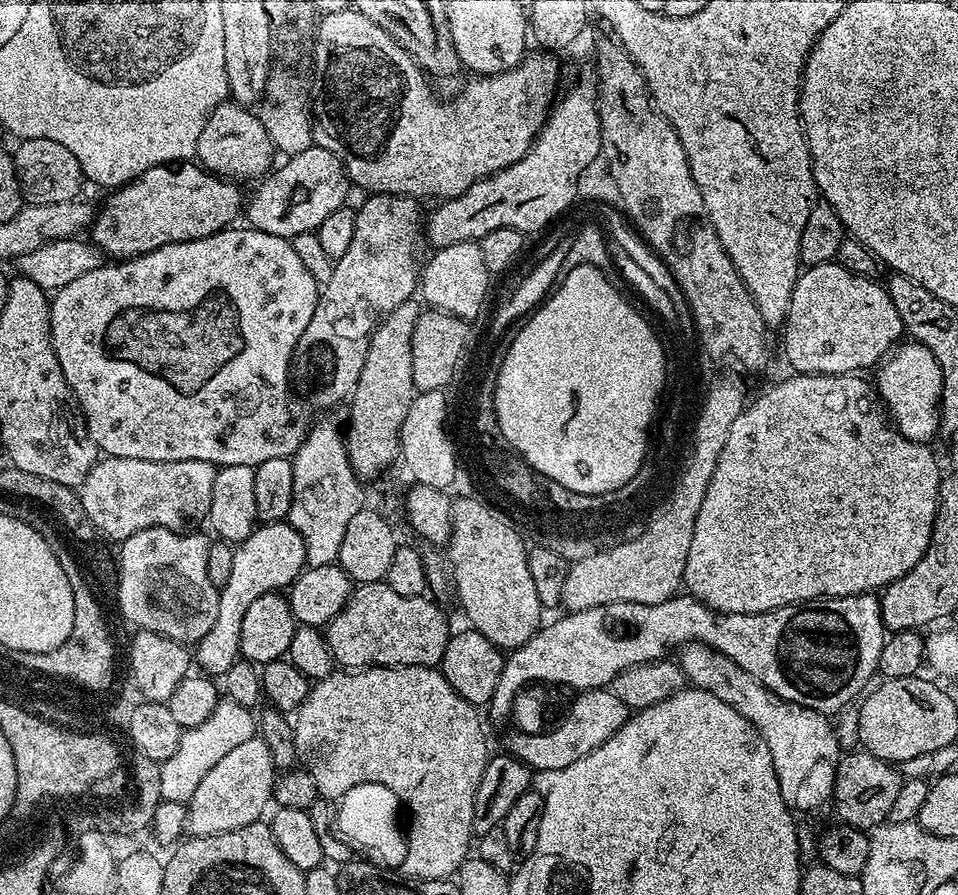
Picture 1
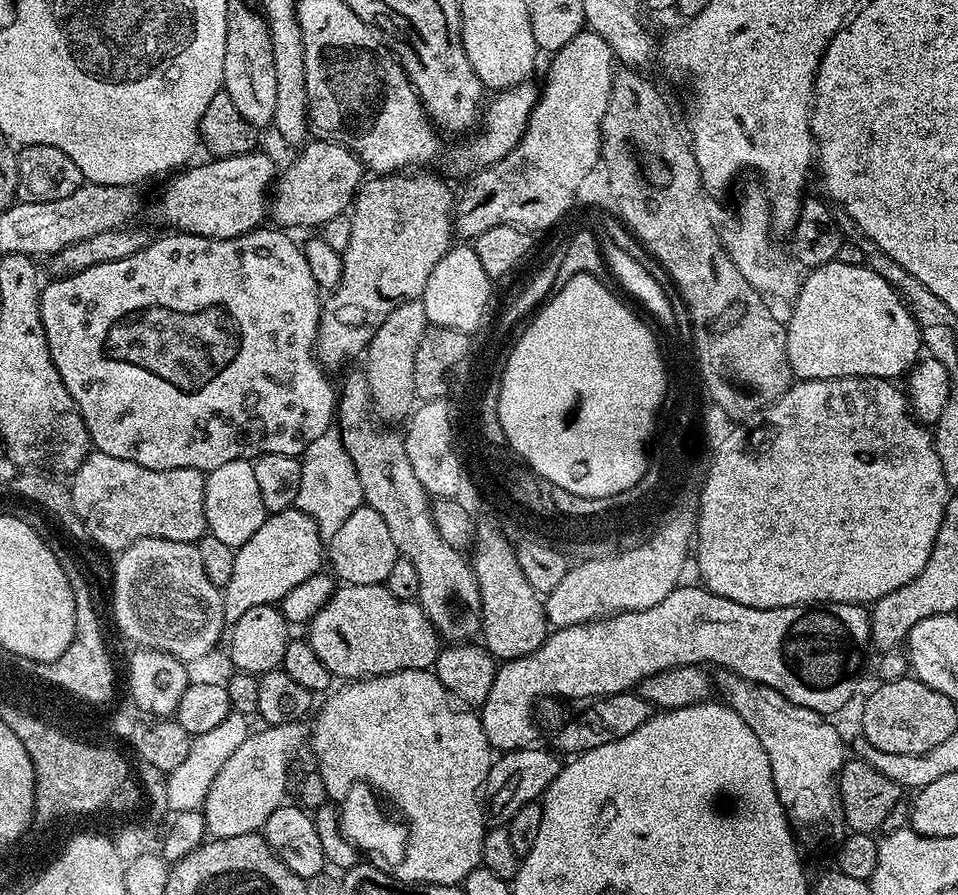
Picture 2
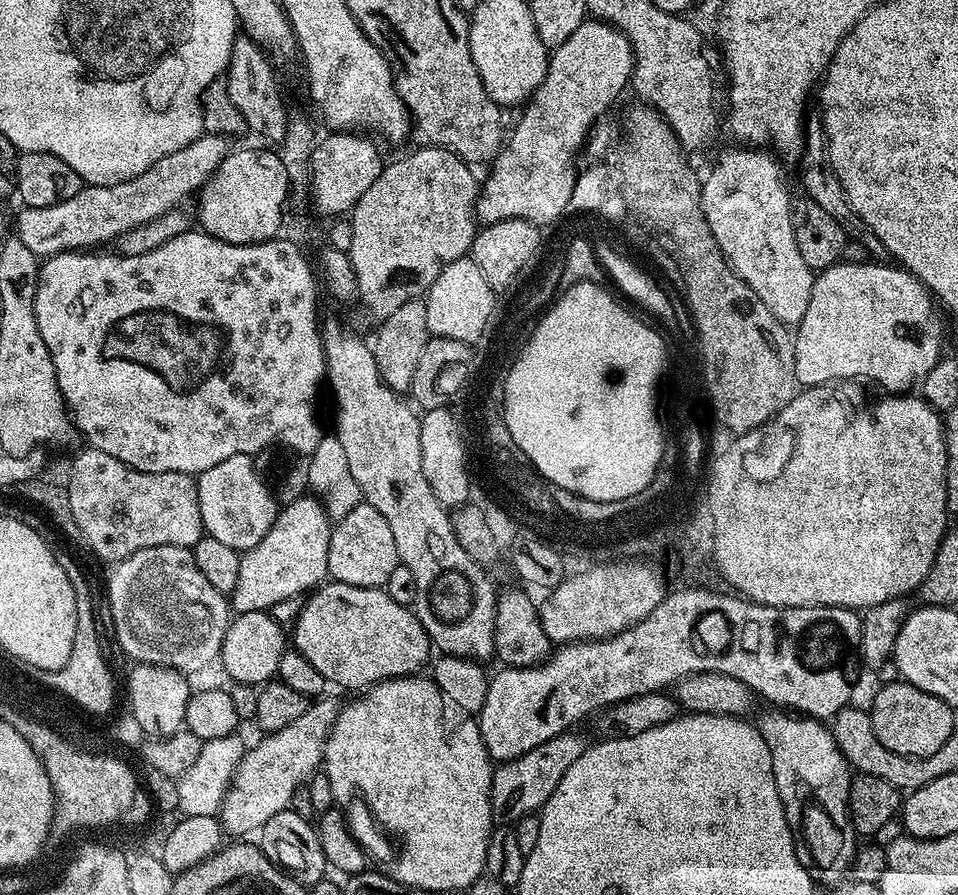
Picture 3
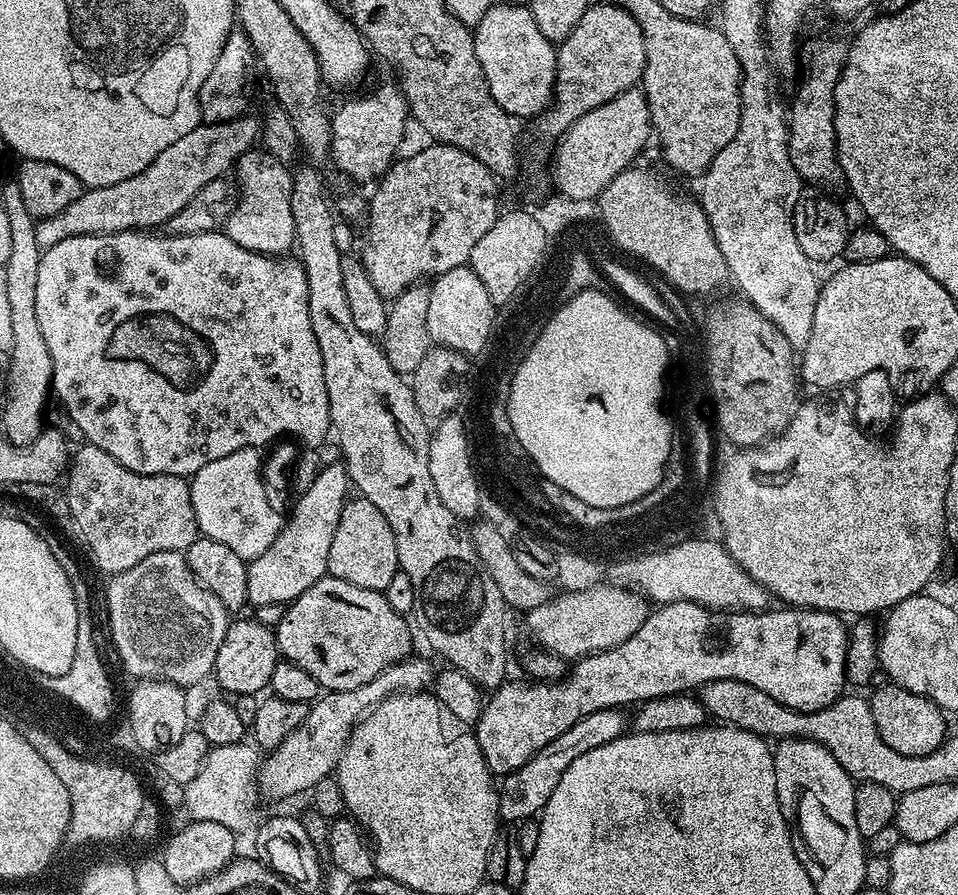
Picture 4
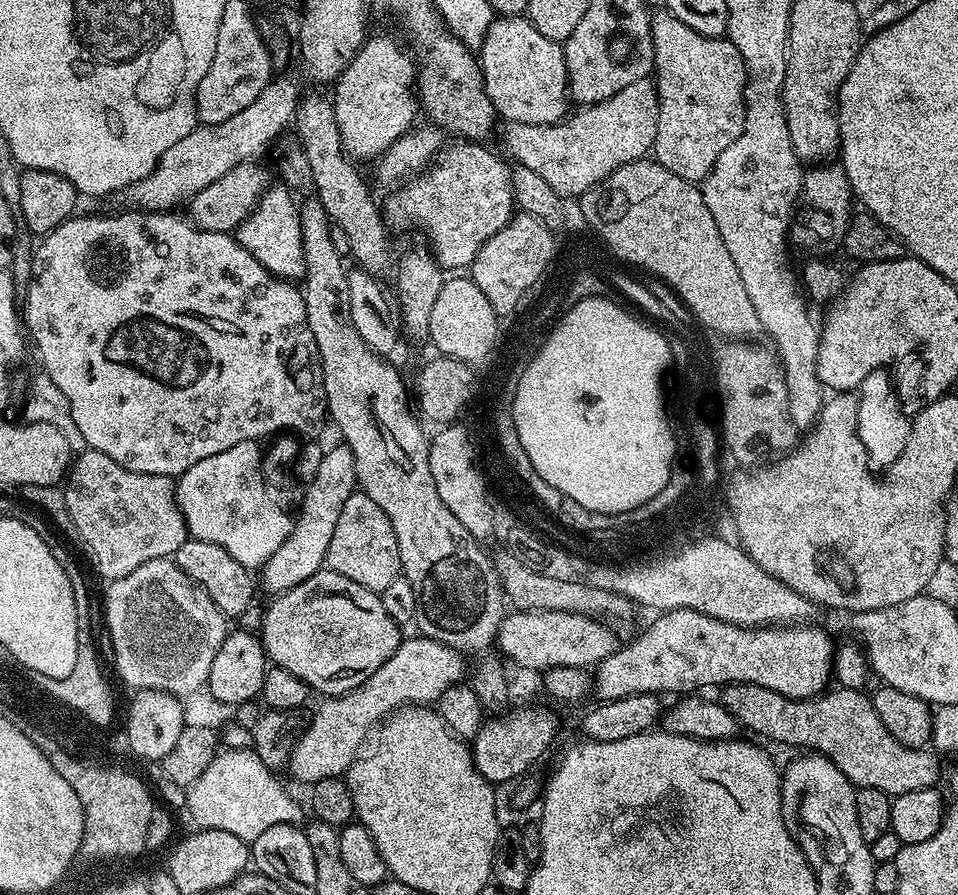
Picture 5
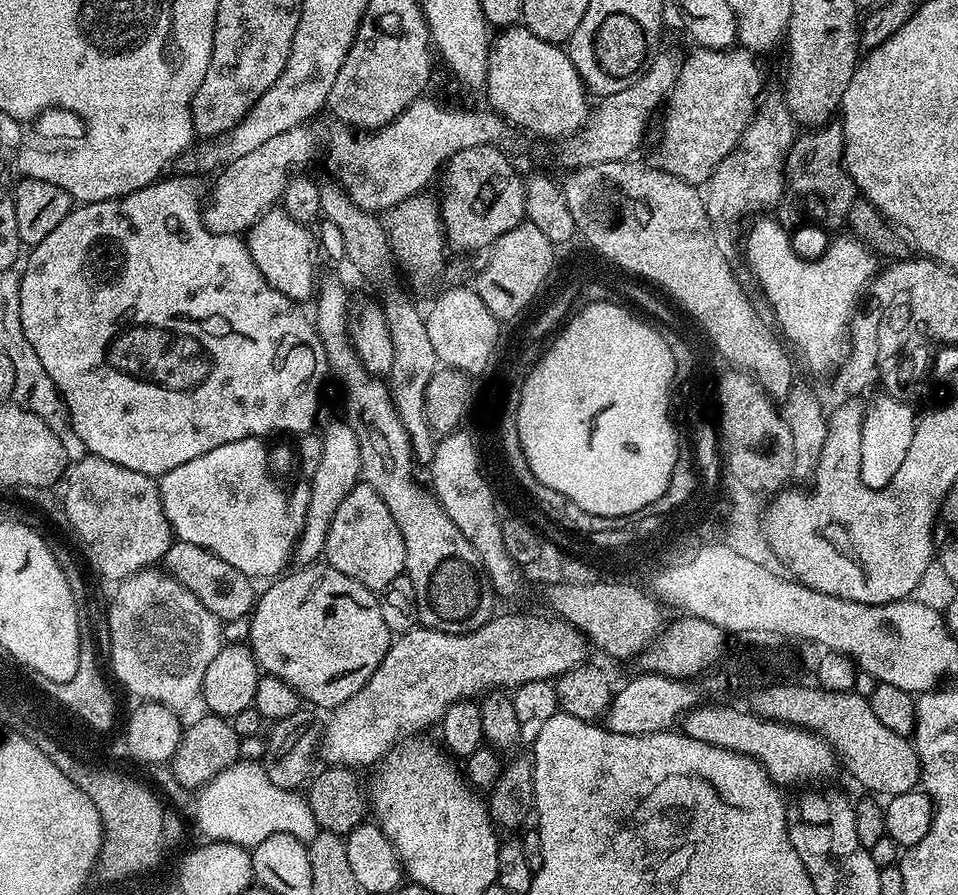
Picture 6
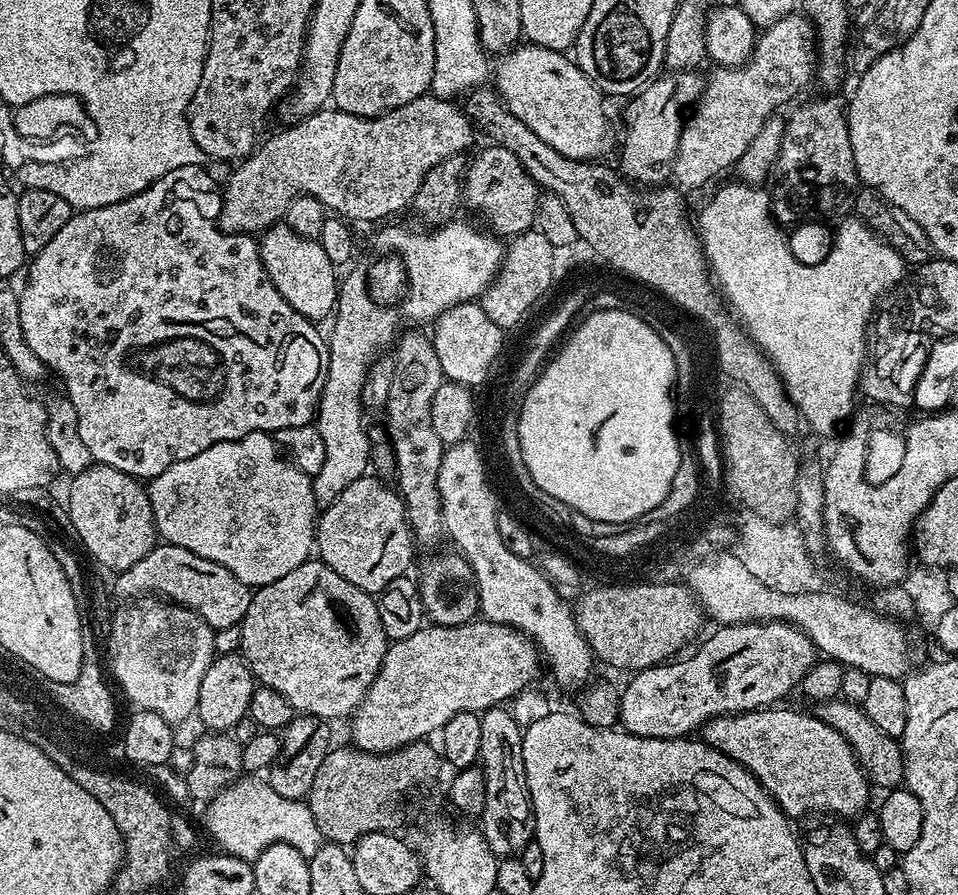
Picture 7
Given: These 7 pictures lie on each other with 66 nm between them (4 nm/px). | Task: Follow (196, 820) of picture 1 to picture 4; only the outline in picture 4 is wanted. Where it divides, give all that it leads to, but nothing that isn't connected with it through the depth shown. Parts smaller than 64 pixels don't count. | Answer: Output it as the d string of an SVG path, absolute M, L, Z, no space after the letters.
M409 658L390 665L378 678L370 678L366 686L354 690L325 691L309 707L304 722L296 727L280 745L263 757L256 774L261 797L284 800L287 796L307 793L318 782L329 779L335 773L336 763L350 738L352 729L386 697L398 692L423 692L433 683L434 667L428 660Z

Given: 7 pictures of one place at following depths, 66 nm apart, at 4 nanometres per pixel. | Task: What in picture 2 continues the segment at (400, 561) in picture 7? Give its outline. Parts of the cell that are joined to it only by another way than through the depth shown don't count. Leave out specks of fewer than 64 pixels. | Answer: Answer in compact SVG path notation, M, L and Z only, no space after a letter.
M367 506L354 510L350 518L339 527L338 532L326 544L327 563L329 565L332 563L331 571L335 579L344 584L358 586L384 584L390 569L394 567L397 555L394 538L390 535L390 529L386 527L382 514Z

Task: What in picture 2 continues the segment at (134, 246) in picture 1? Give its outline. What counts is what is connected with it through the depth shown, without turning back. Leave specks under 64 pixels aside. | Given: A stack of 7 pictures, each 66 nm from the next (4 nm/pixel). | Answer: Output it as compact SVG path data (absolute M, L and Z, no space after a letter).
M261 150L243 152L240 156L225 156L213 159L213 164L196 164L177 171L172 181L160 192L160 201L156 208L160 211L160 220L169 224L169 229L190 236L205 236L211 240L229 240L235 236L244 236L265 223L270 208L270 193L278 175L278 167Z

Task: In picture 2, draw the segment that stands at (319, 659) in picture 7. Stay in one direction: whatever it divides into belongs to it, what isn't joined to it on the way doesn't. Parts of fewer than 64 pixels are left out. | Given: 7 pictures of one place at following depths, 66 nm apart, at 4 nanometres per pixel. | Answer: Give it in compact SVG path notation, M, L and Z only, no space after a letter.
M344 584L337 587L330 602L326 602L326 606L322 606L318 614L314 614L306 631L308 645L314 650L314 654L318 654L318 658L322 658L322 666L326 666L326 670L330 670L333 677L344 682L367 680L369 676L385 676L407 668L431 669L442 647L436 627L421 610L419 603L416 600L394 598L394 594L390 594L384 584Z

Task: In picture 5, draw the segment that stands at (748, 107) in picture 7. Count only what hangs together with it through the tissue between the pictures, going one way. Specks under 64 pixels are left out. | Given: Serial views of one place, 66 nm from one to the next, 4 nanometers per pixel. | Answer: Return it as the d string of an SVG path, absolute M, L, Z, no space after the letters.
M660 10L660 13L657 11L653 15L652 41L654 42L654 79L656 82L656 93L658 94L658 122L654 158L659 164L666 166L666 170L670 170L670 174L678 174L678 178L686 178L693 182L703 182L710 174L714 162L718 162L718 154L722 154L722 150L726 150L726 146L730 146L730 142L734 142L734 138L738 138L738 134L742 134L744 84L748 80L748 75L742 62L742 54L738 54L738 50L726 38L698 34L694 30L690 30L690 26L686 26L686 22L678 22L678 18L674 18L666 10Z

